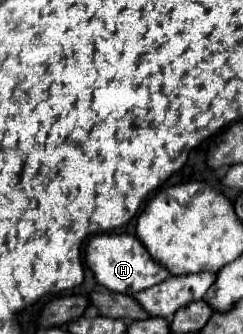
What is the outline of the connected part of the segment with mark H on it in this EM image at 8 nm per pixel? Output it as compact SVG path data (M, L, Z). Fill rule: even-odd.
M96 234L86 246L86 262L98 284L120 294L138 294L170 276L170 272L156 262L144 244L132 234Z

